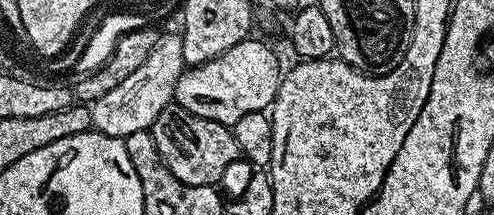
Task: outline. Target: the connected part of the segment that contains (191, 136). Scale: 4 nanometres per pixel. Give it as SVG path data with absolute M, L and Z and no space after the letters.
M175 103L166 106L162 115L154 119L150 132L164 166L187 185L215 186L216 180L240 157L240 148L229 126L214 123L214 119L202 119L202 115L194 115Z

